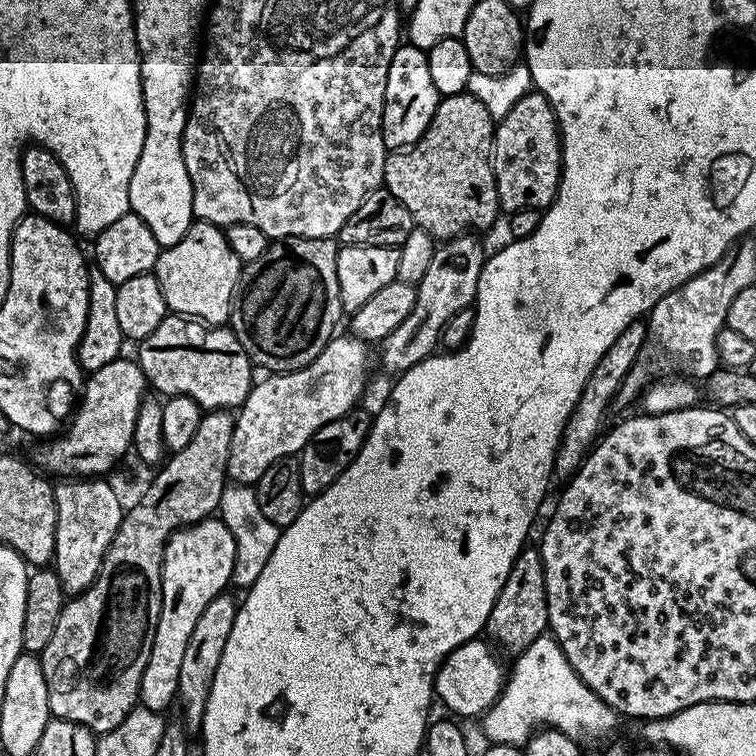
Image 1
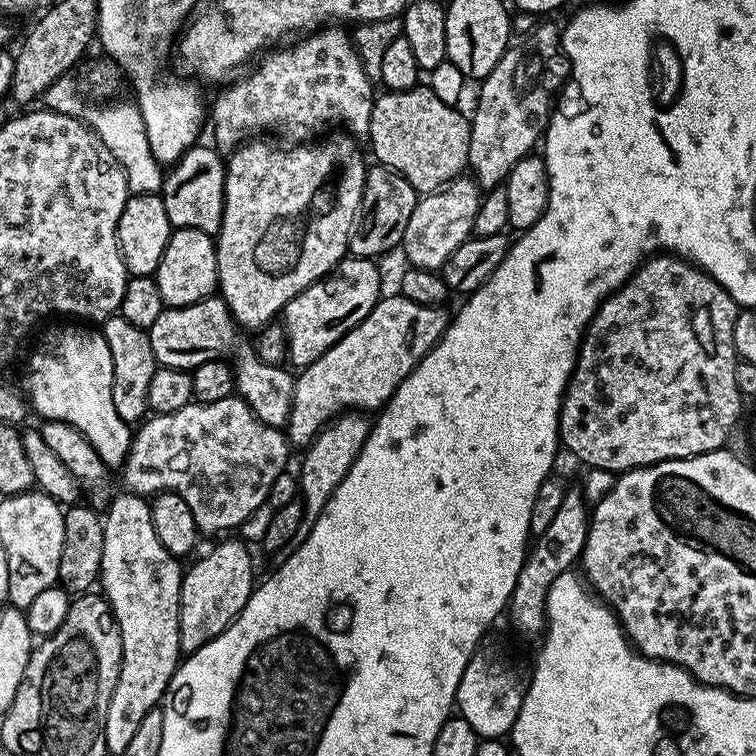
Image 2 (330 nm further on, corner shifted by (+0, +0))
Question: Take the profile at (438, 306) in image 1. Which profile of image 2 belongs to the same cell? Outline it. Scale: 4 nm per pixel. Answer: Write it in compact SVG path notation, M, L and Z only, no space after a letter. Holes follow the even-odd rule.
M537 23L523 37L521 44L513 43L504 51L504 57L494 70L479 81L480 97L476 109L470 112L470 150L468 168L481 189L501 187L510 170L518 166L523 156L541 143L548 131L552 96L552 71L556 68L556 55L561 55L559 27Z

